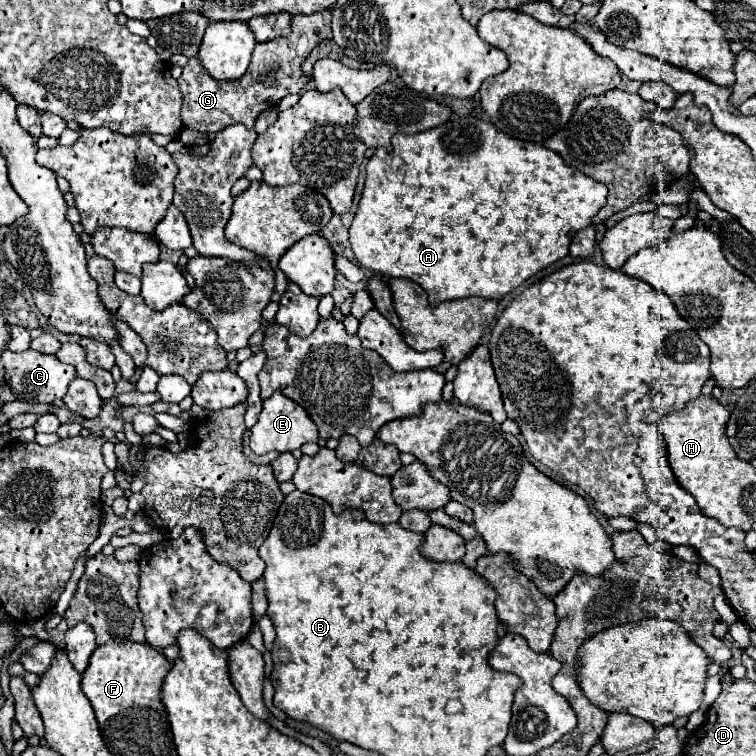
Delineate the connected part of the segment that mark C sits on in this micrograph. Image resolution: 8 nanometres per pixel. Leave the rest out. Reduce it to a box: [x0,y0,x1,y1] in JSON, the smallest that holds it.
[1,350,77,404]

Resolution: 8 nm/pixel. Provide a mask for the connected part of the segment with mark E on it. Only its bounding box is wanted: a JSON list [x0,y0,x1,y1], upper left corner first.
[249,392,319,454]

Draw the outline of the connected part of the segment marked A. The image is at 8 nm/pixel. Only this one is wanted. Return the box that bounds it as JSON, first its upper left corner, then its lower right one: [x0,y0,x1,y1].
[349,116,607,306]

